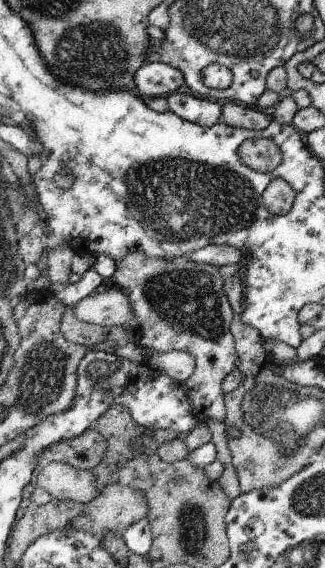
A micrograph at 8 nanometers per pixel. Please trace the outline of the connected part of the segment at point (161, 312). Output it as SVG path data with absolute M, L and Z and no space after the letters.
M143 252L129 253L125 258L115 259L116 270L114 277L117 286L127 292L134 311L137 342L143 347L165 352L189 352L196 358L196 372L186 381L185 395L192 401L192 407L200 420L215 419L225 421L227 407L225 395L221 388L223 379L237 367L239 361L235 353L233 335L229 333L231 325L231 307L227 295L223 291L223 277L219 273L219 266L194 262L185 257L177 257L173 261L147 257Z

